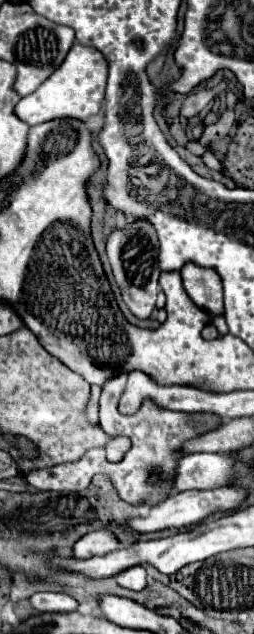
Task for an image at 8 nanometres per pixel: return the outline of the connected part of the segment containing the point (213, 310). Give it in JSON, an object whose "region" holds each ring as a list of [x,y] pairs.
{"region":[[[187,262],[181,270],[181,278],[187,294],[199,308],[209,314],[223,314],[223,284],[215,270],[203,270],[203,266]]]}

